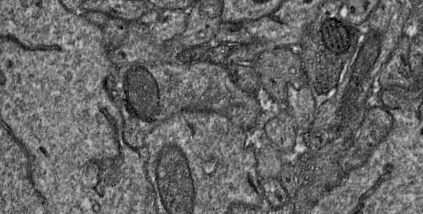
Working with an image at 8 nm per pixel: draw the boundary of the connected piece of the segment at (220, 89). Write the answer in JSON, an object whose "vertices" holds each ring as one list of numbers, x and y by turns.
{"vertices":[[207,60,194,64,178,61,131,63,113,67,106,88,123,119,123,138,133,149,142,149,145,137,163,121,182,111,211,111,229,118,244,131,253,127,261,112,256,94,240,89,226,66]]}

